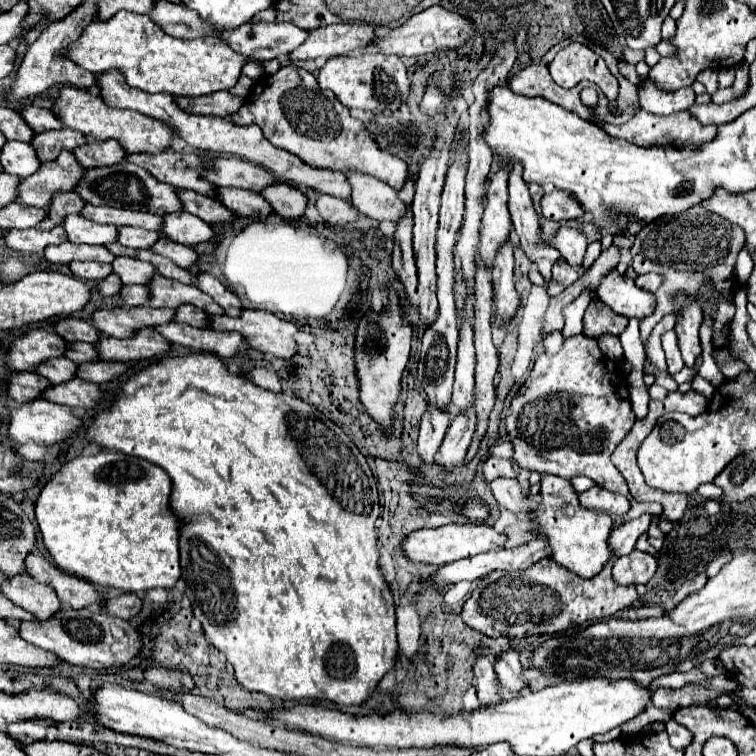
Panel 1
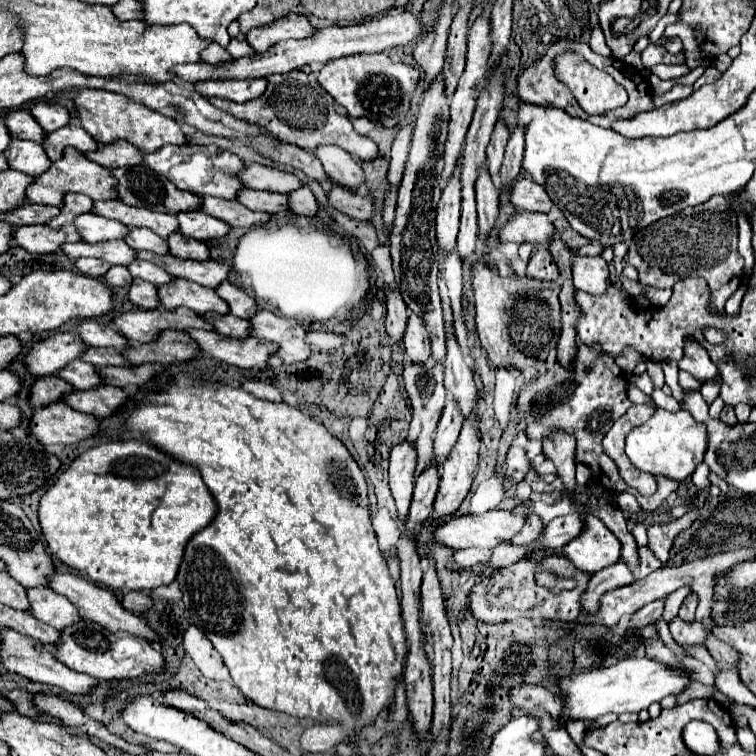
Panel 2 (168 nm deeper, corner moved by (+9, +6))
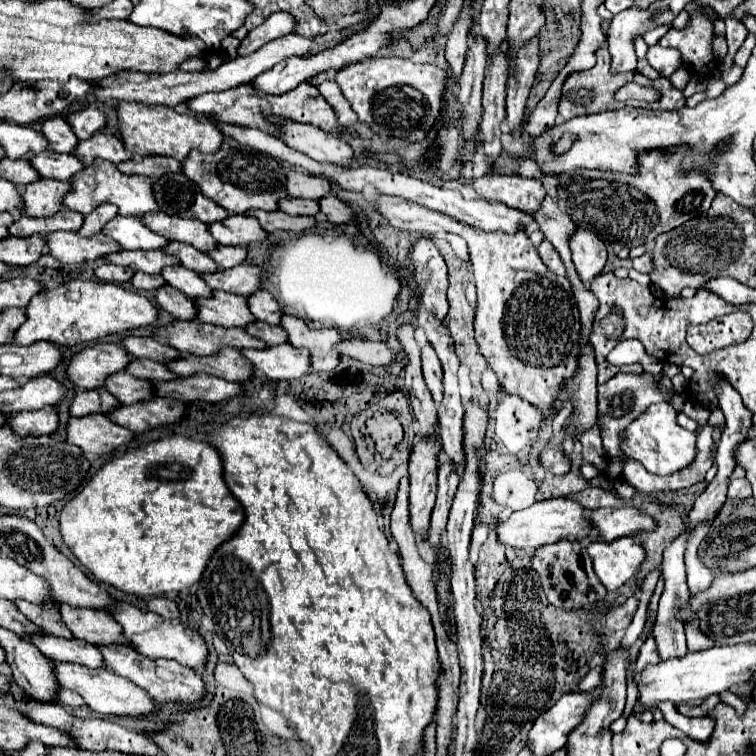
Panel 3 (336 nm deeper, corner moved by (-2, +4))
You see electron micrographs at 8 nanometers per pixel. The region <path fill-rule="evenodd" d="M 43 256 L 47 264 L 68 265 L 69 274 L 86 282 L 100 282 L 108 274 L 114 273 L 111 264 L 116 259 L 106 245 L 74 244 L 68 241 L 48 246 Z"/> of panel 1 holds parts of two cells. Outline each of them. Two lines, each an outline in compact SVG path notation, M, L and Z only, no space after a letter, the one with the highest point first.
M62 242L61 245L51 245L43 253L47 264L68 265L74 261L94 261L112 264L116 255L112 254L106 245L74 244Z
M74 261L68 264L69 274L72 274L83 281L94 280L96 282L107 278L108 274L114 273L111 264L94 261Z

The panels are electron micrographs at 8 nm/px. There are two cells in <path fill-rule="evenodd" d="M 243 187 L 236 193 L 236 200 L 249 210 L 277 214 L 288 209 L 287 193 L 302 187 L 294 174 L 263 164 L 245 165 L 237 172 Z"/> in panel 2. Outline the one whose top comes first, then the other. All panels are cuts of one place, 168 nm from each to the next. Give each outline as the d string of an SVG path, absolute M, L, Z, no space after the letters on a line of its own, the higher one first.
M263 164L245 165L244 169L237 172L236 177L240 179L243 187L253 190L263 190L287 194L295 192L302 187L300 179L294 174L272 166Z
M241 187L236 193L237 202L249 210L266 214L277 214L288 209L287 194L277 192L253 190Z

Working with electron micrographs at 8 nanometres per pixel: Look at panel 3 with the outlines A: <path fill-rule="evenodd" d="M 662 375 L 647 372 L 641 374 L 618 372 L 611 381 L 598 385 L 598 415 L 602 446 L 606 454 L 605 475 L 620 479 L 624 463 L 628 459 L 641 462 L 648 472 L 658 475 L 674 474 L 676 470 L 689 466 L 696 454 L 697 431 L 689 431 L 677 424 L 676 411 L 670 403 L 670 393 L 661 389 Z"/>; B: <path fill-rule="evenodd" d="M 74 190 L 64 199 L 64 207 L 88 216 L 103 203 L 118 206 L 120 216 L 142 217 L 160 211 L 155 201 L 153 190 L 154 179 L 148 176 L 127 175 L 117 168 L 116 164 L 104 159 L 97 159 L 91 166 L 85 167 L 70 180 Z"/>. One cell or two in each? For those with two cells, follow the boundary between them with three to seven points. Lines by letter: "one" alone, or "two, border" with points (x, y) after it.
A: two, border (669, 401), (663, 400), (651, 403), (637, 415), (619, 433), (620, 453), (606, 457)
B: one

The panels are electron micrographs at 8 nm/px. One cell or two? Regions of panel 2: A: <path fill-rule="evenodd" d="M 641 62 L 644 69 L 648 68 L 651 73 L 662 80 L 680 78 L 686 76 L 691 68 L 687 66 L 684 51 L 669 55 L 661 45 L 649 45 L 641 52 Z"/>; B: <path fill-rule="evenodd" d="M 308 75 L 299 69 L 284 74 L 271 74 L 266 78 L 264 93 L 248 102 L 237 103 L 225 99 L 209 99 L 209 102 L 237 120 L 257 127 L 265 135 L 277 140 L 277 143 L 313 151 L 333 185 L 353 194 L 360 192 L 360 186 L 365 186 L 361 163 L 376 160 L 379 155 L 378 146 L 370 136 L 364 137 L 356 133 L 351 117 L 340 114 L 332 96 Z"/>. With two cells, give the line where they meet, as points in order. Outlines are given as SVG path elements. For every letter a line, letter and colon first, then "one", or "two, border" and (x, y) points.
A: two, border (685, 63), (660, 63), (650, 69)
B: two, border (313, 151), (318, 146), (327, 144), (339, 146), (360, 163)

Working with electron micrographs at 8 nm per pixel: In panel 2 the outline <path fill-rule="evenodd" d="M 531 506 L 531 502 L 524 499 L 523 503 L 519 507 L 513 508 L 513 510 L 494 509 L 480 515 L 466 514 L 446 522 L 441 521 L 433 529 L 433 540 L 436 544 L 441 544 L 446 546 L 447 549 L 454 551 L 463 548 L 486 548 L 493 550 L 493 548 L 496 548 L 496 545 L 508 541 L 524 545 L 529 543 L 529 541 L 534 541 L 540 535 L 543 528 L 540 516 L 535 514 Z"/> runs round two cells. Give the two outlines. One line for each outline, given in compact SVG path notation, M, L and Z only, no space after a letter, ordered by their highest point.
M525 499L519 506L519 509L523 509L523 512L525 512L525 521L524 525L522 525L522 529L520 529L518 533L511 538L512 543L524 545L529 543L529 541L534 541L535 538L540 535L543 523L540 516L535 514L531 506L531 502Z
M519 507L513 508L513 510L491 510L480 515L458 516L458 518L452 518L446 522L441 521L434 527L434 542L446 546L449 550L461 550L465 548L486 548L493 550L496 545L503 544L503 542L511 541L511 538L522 529L525 521L525 512Z

